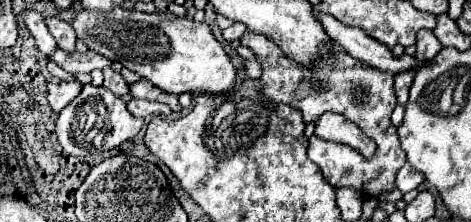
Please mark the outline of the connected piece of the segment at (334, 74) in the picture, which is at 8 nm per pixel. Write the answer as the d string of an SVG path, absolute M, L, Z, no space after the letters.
M244 31L240 43L250 47L252 53L256 53L258 63L262 67L262 93L268 99L300 109L304 119L318 119L326 111L342 113L348 121L358 125L370 139L376 141L376 155L366 161L354 149L342 143L324 141L315 135L309 138L307 155L320 167L322 175L334 189L350 187L362 193L364 197L380 197L382 193L390 193L396 189L394 179L398 169L406 163L406 153L402 151L396 127L390 121L390 113L396 107L392 73L384 73L358 61L358 65L350 69L314 69L308 77L308 67L286 57L280 47L266 35Z

